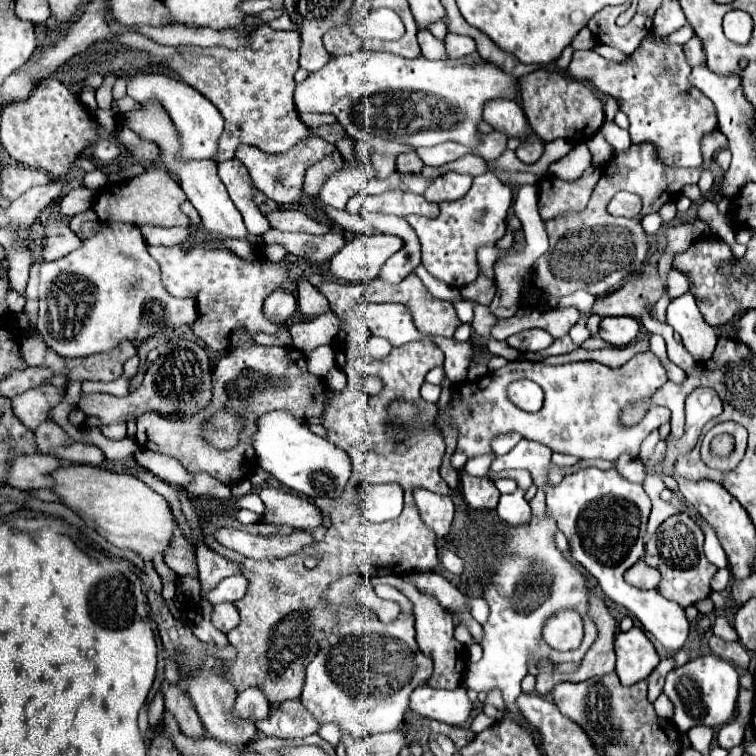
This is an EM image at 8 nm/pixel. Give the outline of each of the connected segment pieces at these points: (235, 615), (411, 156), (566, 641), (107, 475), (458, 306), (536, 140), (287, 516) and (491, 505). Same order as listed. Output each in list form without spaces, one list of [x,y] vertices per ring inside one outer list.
[[[232,603],[214,605],[212,623],[214,623],[214,627],[218,627],[220,631],[232,631],[232,629],[240,623],[240,613],[238,613],[238,609],[236,609]]]
[[[404,153],[396,157],[396,173],[398,175],[420,175],[424,163],[416,153]]]
[[[558,611],[552,615],[544,627],[544,641],[558,651],[576,649],[582,641],[580,615],[574,611]]]
[[[68,465],[54,471],[54,481],[54,491],[62,497],[62,503],[78,513],[88,527],[94,527],[94,531],[114,547],[130,549],[144,561],[152,561],[156,555],[164,555],[168,549],[174,533],[170,505],[138,477],[92,465]]]
[[[458,300],[454,304],[454,308],[456,313],[458,313],[458,319],[460,321],[473,321],[474,312],[473,312],[473,304],[469,300]]]
[[[526,135],[524,139],[522,139],[522,143],[520,143],[520,147],[516,149],[516,155],[518,155],[518,159],[520,161],[524,161],[524,163],[536,163],[540,157],[542,157],[542,153],[544,153],[544,141],[540,139],[540,137],[536,137],[536,135]]]
[[[264,487],[260,491],[260,499],[264,503],[262,521],[270,525],[290,525],[294,529],[314,529],[322,523],[322,511],[312,503],[294,497],[282,489]]]
[[[462,471],[462,493],[472,509],[496,509],[500,491],[486,477],[472,477]]]

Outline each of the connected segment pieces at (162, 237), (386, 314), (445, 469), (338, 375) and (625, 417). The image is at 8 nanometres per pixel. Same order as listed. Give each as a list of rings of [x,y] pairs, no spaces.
[[[144,225],[140,227],[140,233],[148,245],[182,245],[188,239],[188,227]]]
[[[368,303],[368,305],[360,305],[358,315],[362,315],[362,319],[366,321],[368,329],[374,335],[388,339],[394,347],[424,337],[414,327],[410,311],[406,307],[402,307],[400,303],[384,303],[384,305]]]
[[[446,451],[446,455],[444,455],[444,463],[442,463],[442,469],[440,469],[440,475],[442,475],[442,479],[450,485],[450,489],[456,489],[458,487],[458,471],[450,465],[450,451]]]
[[[334,367],[328,375],[326,375],[326,383],[328,383],[328,387],[332,389],[332,391],[342,391],[344,387],[346,387],[346,375],[338,369],[338,367]]]
[[[634,405],[634,407],[628,407],[628,409],[624,409],[624,413],[622,413],[622,421],[626,423],[626,425],[632,425],[632,423],[638,423],[640,419],[642,419],[642,415],[644,415],[644,405]]]

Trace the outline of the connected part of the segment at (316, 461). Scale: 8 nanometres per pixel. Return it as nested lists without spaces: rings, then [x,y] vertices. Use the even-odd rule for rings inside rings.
[[[270,411],[266,415],[262,415],[258,421],[256,421],[256,433],[252,437],[252,447],[256,451],[256,459],[258,459],[258,465],[262,469],[266,469],[272,477],[276,477],[282,485],[298,491],[298,493],[304,493],[308,497],[340,497],[340,493],[344,491],[346,483],[348,483],[348,477],[350,477],[350,457],[338,449],[336,445],[332,445],[328,439],[322,439],[318,435],[314,435],[308,425],[294,417],[292,413],[286,413],[286,411]]]

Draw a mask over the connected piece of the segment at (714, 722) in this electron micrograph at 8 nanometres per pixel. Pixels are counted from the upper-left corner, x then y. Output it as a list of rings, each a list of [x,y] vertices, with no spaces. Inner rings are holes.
[[[716,655],[696,657],[696,659],[690,659],[684,667],[668,673],[664,691],[674,703],[674,723],[682,733],[686,733],[694,725],[722,727],[728,721],[732,721],[736,715],[738,673],[732,663]]]

